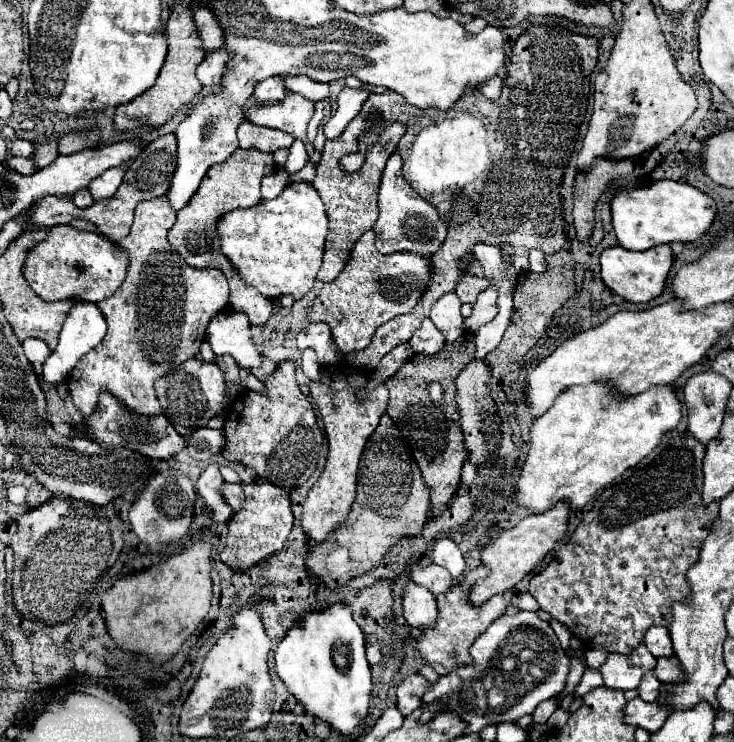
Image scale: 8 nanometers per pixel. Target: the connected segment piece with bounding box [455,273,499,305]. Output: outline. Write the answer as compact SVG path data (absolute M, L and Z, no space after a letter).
M463 273L461 281L459 281L457 287L455 287L455 293L457 293L457 297L459 297L463 303L471 303L471 305L473 305L475 299L477 299L477 295L479 295L481 291L489 289L489 287L499 289L497 283L491 281L491 279L477 277L477 275L473 275L473 273Z

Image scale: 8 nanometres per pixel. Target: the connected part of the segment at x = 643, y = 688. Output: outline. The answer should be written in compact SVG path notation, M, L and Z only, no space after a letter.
M647 671L643 675L637 691L639 691L639 697L643 701L655 701L659 697L659 693L661 693L661 687L663 687L663 683L655 677L655 673L653 671Z

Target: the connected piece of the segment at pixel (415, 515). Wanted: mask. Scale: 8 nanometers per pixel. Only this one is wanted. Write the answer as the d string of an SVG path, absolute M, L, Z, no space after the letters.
M381 415L381 421L361 455L357 473L357 497L351 505L349 517L341 525L341 531L331 531L323 543L309 549L307 567L329 587L341 587L349 579L377 567L391 545L403 537L421 533L427 517L429 487L421 477L409 445L401 443L401 433L393 425L391 417Z

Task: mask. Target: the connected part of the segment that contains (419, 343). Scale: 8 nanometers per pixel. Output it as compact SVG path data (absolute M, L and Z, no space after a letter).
M427 317L419 331L415 331L415 335L411 337L411 347L415 349L415 353L423 353L423 355L433 355L437 353L443 345L445 345L445 337L441 335L441 331L433 325L433 321Z

